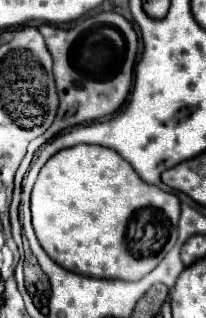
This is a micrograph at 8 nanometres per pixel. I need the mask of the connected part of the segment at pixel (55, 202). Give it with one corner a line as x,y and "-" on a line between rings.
90,144
54,154
32,190
32,226
44,252
74,274
140,280
178,240
180,200
146,184
114,150

